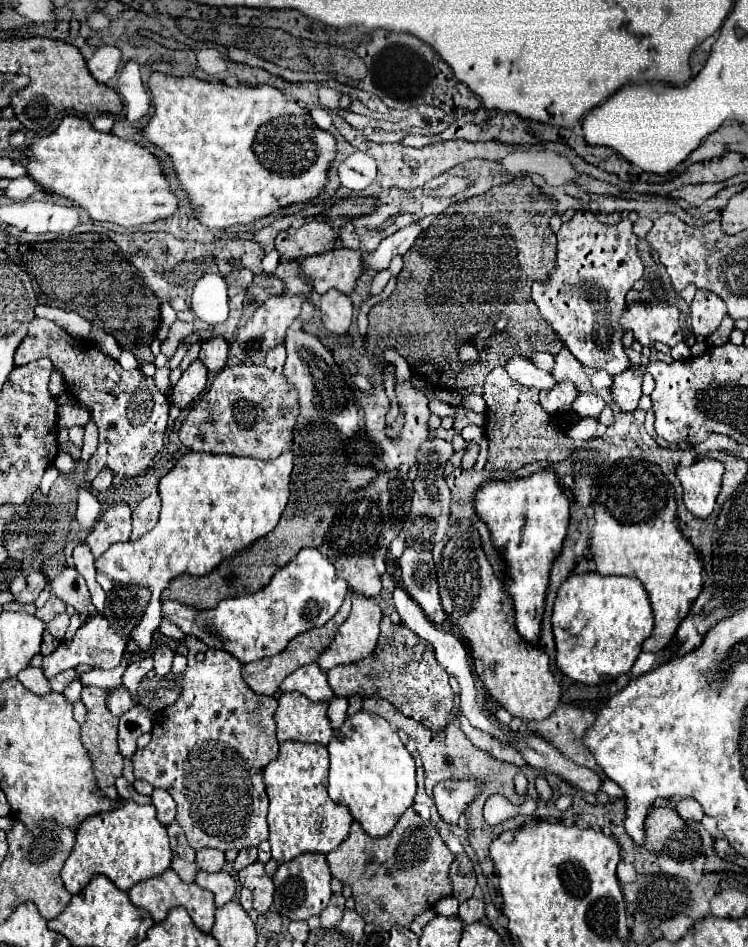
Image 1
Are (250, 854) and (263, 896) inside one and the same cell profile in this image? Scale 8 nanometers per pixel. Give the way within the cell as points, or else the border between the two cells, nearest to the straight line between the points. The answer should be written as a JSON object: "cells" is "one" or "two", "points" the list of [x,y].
{"cells":"two","points":[[238,872],[241,871],[241,869],[244,869],[245,867],[250,867],[251,865],[253,865],[253,863],[256,863],[258,860]]}

